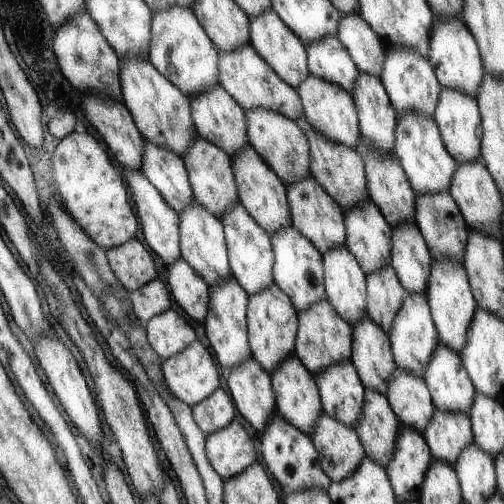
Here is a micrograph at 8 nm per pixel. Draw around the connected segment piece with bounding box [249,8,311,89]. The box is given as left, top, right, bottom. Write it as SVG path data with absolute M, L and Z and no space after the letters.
M270 8L259 17L250 17L249 23L251 24L250 44L275 69L283 81L287 81L289 85L298 89L311 74L307 47L304 42L292 32L291 28L288 28L275 9Z

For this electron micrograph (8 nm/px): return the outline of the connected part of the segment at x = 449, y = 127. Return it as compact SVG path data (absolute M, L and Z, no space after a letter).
M442 86L439 104L433 118L436 124L439 125L439 131L442 133L448 152L455 157L456 162L475 162L476 159L481 158L483 125L478 99L468 96L467 93L462 91Z

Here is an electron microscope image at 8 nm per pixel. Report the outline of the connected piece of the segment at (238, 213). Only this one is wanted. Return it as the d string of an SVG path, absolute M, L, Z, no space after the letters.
M238 202L234 209L231 209L222 220L226 234L228 256L234 277L249 296L256 295L274 280L273 265L275 264L275 253L270 233L259 225L254 217L244 208L242 202Z

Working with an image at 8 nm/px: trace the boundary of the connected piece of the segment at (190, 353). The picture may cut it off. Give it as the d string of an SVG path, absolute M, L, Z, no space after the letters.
M200 340L163 359L161 369L167 388L191 407L221 386L216 364Z

